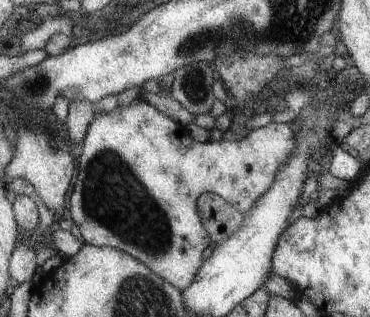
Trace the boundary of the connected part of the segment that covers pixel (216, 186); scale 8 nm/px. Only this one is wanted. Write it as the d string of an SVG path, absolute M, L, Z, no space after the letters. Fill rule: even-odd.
M133 99L126 107L115 107L109 114L95 114L95 117L88 125L84 138L82 139L82 150L78 156L78 172L74 186L72 186L72 193L68 196L68 206L71 214L71 220L76 226L83 238L84 243L96 246L109 246L135 258L138 262L147 266L153 273L156 273L162 280L175 286L179 291L189 285L193 280L194 273L202 264L202 250L208 246L211 238L208 236L207 230L199 219L199 214L196 210L196 199L202 193L212 193L220 195L224 202L232 205L236 210L242 214L255 204L258 198L263 195L275 179L276 171L279 170L280 165L284 165L291 157L292 151L295 149L295 142L293 141L293 126L287 123L271 122L256 130L250 131L245 137L240 140L228 141L226 139L209 140L204 143L194 141L188 135L186 127L181 123L174 122L169 117L160 113L155 107L146 102L146 100Z

